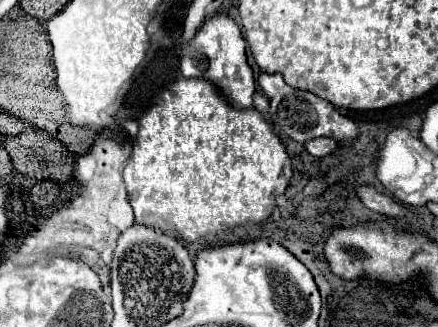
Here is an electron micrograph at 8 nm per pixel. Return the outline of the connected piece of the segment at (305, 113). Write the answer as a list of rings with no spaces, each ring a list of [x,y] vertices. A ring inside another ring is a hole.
[[[261,71],[259,75],[259,85],[265,91],[265,95],[269,97],[269,111],[271,111],[271,119],[283,129],[283,133],[287,137],[291,137],[293,141],[299,143],[307,143],[315,137],[333,137],[337,141],[351,141],[357,137],[357,125],[353,119],[345,117],[339,113],[337,107],[333,107],[331,103],[327,103],[325,99],[317,97],[315,93],[303,91],[303,89],[295,89],[291,85],[285,83],[283,75],[279,73],[265,73]]]

